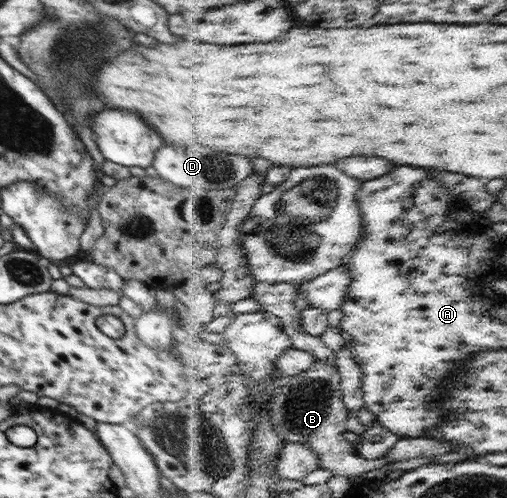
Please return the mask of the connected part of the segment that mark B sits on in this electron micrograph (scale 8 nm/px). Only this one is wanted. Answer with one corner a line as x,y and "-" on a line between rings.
318,360
311,369
293,377
287,373
281,374
270,408
279,435
286,442
309,444
321,456
323,468
331,470
336,476
352,480
390,464
387,458
367,460
361,457
358,445
345,438
345,434
349,432
347,420
350,410
343,399
342,372
331,361

